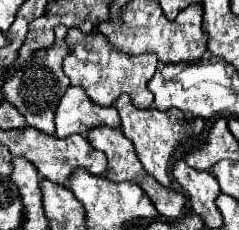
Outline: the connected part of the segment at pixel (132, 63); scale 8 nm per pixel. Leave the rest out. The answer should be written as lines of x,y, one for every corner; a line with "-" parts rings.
71,28
67,33
67,43
71,45
71,55
63,61
63,71
69,77
71,85
83,85
89,99
97,105
113,105
121,93
133,97
133,105
137,109
149,109
153,103
153,93
147,89
147,81
153,77
157,69
155,55
125,55
115,51
109,41
101,33
81,33
77,28

